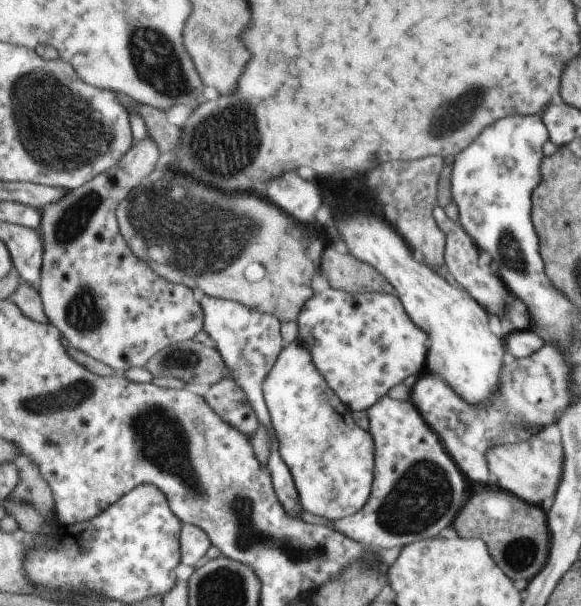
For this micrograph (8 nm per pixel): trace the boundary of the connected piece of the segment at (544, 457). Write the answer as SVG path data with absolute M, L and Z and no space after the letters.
M546 426L546 431L542 429L542 435L536 434L532 439L494 446L488 451L487 460L490 471L494 474L496 487L509 491L530 505L538 505L542 499L555 495L561 478L563 447L560 445L558 429Z

